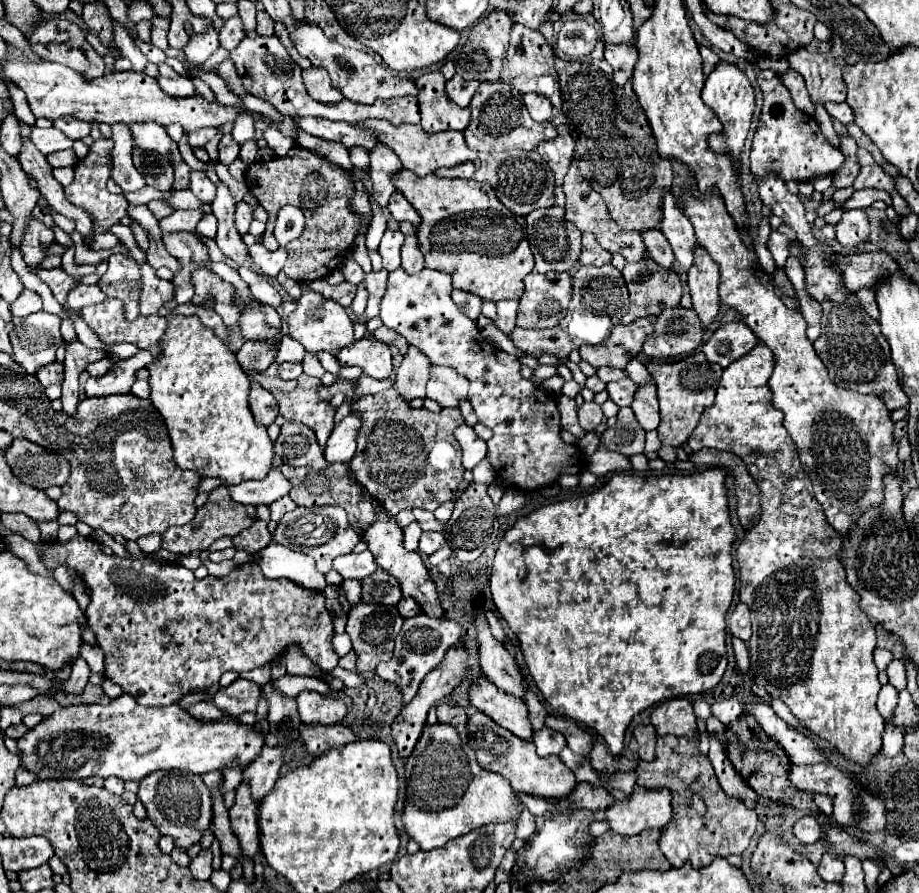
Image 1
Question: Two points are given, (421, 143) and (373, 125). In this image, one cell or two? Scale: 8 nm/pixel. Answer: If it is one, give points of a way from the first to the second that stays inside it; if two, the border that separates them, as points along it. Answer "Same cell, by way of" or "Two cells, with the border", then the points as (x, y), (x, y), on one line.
Same cell, by way of (399, 136)

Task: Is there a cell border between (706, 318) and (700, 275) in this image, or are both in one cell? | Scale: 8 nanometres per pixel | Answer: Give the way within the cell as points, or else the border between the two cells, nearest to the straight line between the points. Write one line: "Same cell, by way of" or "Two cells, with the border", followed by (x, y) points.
Same cell, by way of (705, 297)

